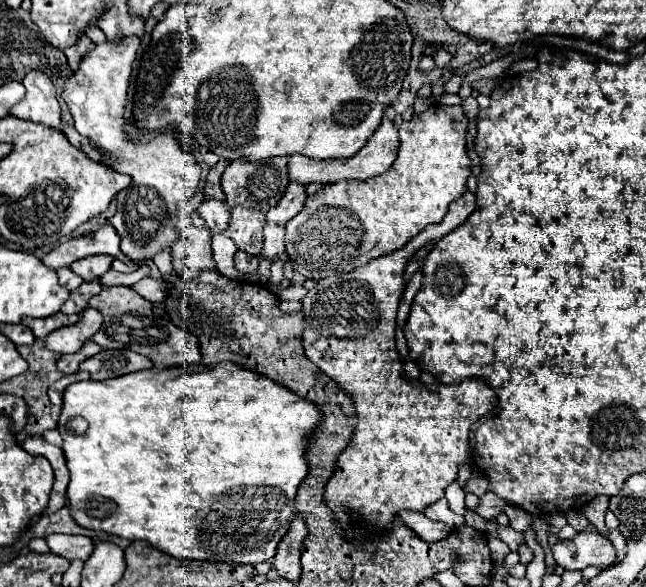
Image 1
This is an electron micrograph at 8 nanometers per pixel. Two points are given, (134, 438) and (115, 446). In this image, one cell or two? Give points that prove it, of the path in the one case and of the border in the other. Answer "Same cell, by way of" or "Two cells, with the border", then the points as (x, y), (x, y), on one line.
Same cell, by way of (126, 450)

